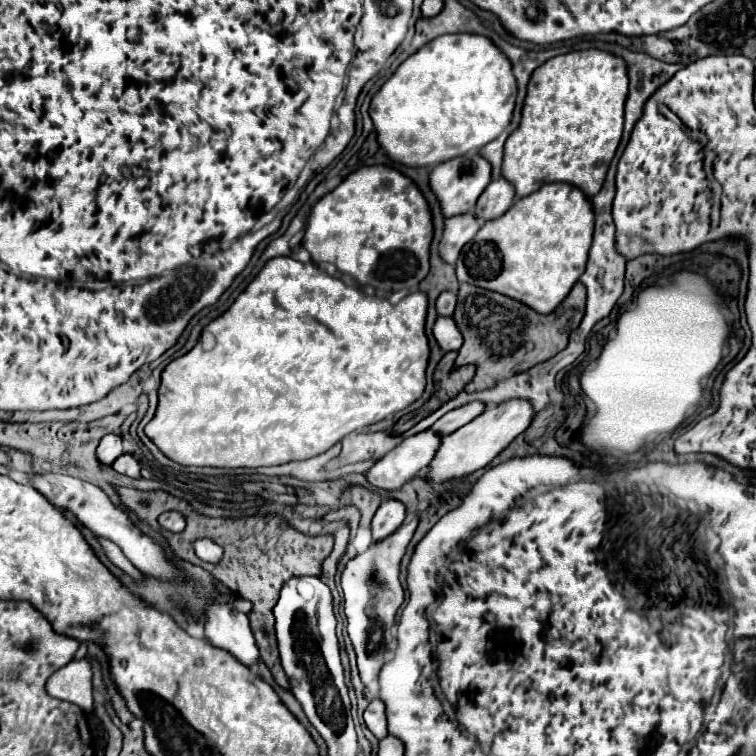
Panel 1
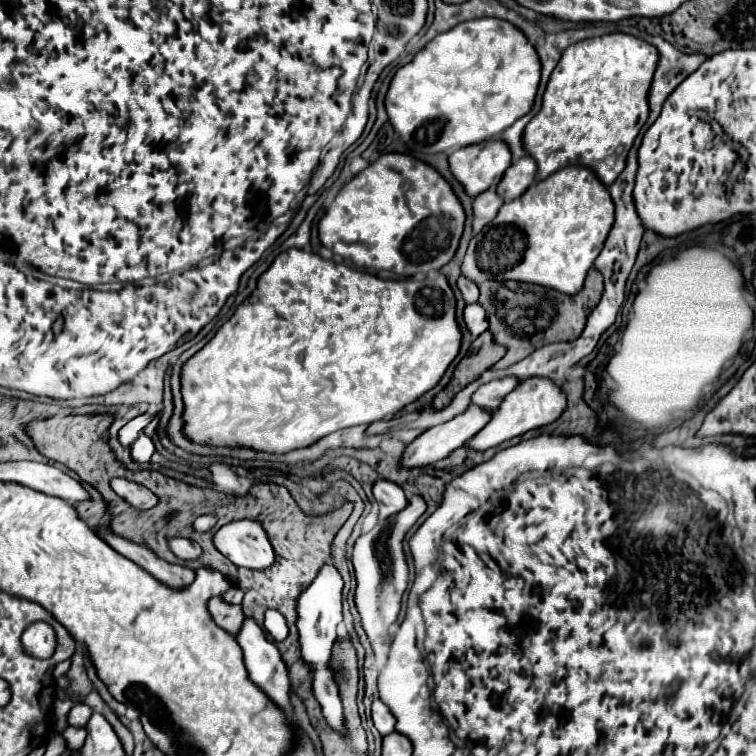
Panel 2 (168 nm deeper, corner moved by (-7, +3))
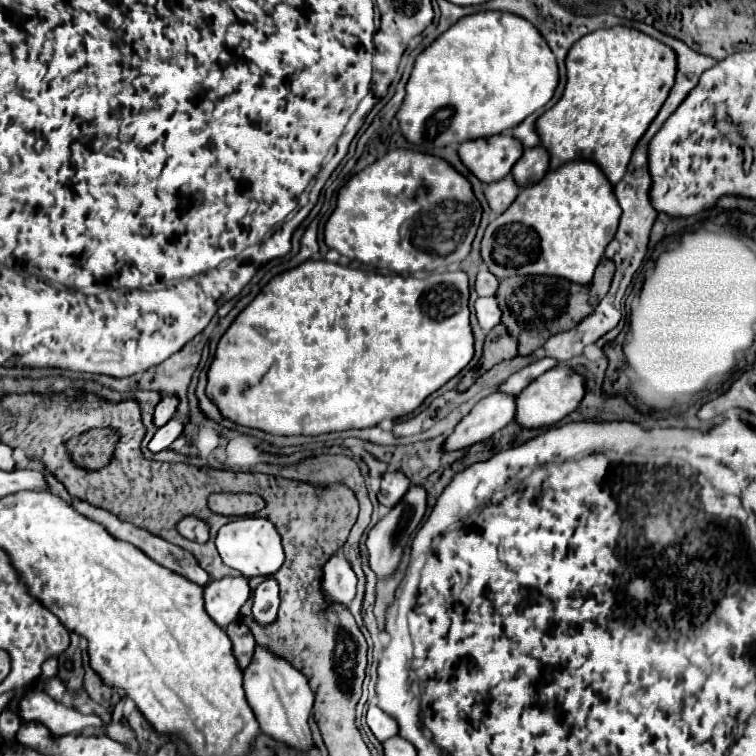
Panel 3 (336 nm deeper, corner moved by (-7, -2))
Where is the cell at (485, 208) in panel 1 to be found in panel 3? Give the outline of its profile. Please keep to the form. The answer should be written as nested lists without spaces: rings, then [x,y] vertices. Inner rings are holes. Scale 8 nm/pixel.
[[[541,146],[527,148],[519,162],[511,170],[511,178],[515,180],[517,186],[531,186],[539,182],[549,166],[549,156]]]

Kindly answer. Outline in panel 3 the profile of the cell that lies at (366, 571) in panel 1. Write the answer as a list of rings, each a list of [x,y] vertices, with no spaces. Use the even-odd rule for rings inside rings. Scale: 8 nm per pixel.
[[[411,486],[409,492],[403,496],[403,500],[395,508],[391,508],[389,514],[369,530],[367,540],[365,540],[365,548],[367,548],[367,556],[369,556],[369,568],[375,572],[377,580],[385,580],[385,578],[393,576],[393,572],[397,570],[397,566],[401,562],[403,546],[409,542],[409,536],[419,526],[421,518],[425,516],[425,510],[427,510],[425,490],[419,490],[417,486]]]

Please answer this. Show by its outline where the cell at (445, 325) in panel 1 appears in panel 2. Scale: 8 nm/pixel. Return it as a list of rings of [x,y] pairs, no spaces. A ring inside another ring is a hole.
[[[479,303],[465,307],[465,325],[473,337],[479,337],[487,329],[487,313]]]

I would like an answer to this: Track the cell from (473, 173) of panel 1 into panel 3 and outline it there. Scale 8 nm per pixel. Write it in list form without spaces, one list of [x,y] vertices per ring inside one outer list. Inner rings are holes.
[[[505,134],[479,138],[475,142],[463,142],[459,146],[459,160],[483,184],[491,184],[509,176],[513,164],[521,158],[521,154],[521,142]]]

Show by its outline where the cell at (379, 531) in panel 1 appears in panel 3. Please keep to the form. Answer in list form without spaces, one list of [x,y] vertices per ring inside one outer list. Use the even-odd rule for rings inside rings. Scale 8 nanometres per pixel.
[[[387,472],[381,478],[381,490],[379,490],[377,498],[383,506],[393,508],[401,502],[401,498],[407,494],[407,490],[409,490],[409,482],[407,482],[407,478],[403,478],[403,474]]]

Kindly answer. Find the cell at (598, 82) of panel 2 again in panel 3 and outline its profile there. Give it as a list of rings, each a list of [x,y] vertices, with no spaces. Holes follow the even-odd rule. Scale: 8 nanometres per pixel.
[[[603,28],[575,42],[575,46],[567,54],[567,84],[563,96],[535,122],[535,130],[541,140],[539,144],[549,154],[549,170],[555,170],[571,160],[589,160],[595,162],[605,172],[607,180],[615,186],[627,170],[635,144],[663,106],[673,86],[675,70],[675,52],[669,46],[663,46],[655,38],[645,36],[643,32],[633,28]]]

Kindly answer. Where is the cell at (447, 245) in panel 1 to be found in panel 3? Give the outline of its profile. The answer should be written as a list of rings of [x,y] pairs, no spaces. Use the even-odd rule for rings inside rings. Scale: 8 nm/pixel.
[[[507,176],[499,182],[493,182],[491,186],[485,186],[483,194],[485,194],[485,200],[489,204],[489,208],[493,210],[493,216],[499,216],[503,214],[515,200],[517,196],[517,184]]]

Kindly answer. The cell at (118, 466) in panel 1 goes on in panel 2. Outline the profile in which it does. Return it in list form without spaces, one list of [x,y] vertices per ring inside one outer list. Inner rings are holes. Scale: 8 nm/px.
[[[141,433],[141,435],[137,437],[137,441],[131,445],[131,455],[133,455],[133,459],[139,461],[139,463],[147,463],[147,461],[151,459],[153,451],[155,451],[153,441],[151,441],[151,437],[147,437],[145,433]]]

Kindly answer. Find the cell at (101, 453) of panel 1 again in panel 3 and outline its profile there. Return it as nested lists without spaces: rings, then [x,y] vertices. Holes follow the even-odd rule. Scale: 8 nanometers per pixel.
[[[171,396],[161,398],[161,402],[159,402],[159,404],[157,404],[157,408],[155,408],[153,424],[155,424],[157,428],[165,426],[165,424],[171,420],[171,416],[173,416],[175,408],[177,408],[177,398],[171,398]]]

